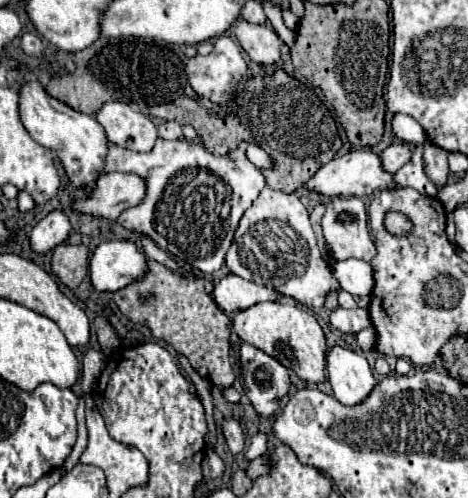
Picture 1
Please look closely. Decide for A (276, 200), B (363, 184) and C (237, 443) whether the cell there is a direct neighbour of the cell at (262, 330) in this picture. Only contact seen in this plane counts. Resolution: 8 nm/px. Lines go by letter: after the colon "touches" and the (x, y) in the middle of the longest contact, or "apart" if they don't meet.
A: touches (303, 306)
B: apart
C: apart

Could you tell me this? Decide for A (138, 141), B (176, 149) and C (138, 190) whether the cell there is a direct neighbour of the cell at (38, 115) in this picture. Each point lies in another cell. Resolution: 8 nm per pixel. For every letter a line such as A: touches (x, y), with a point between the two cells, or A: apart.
A: touches (103, 128)
B: touches (105, 158)
C: touches (96, 181)

